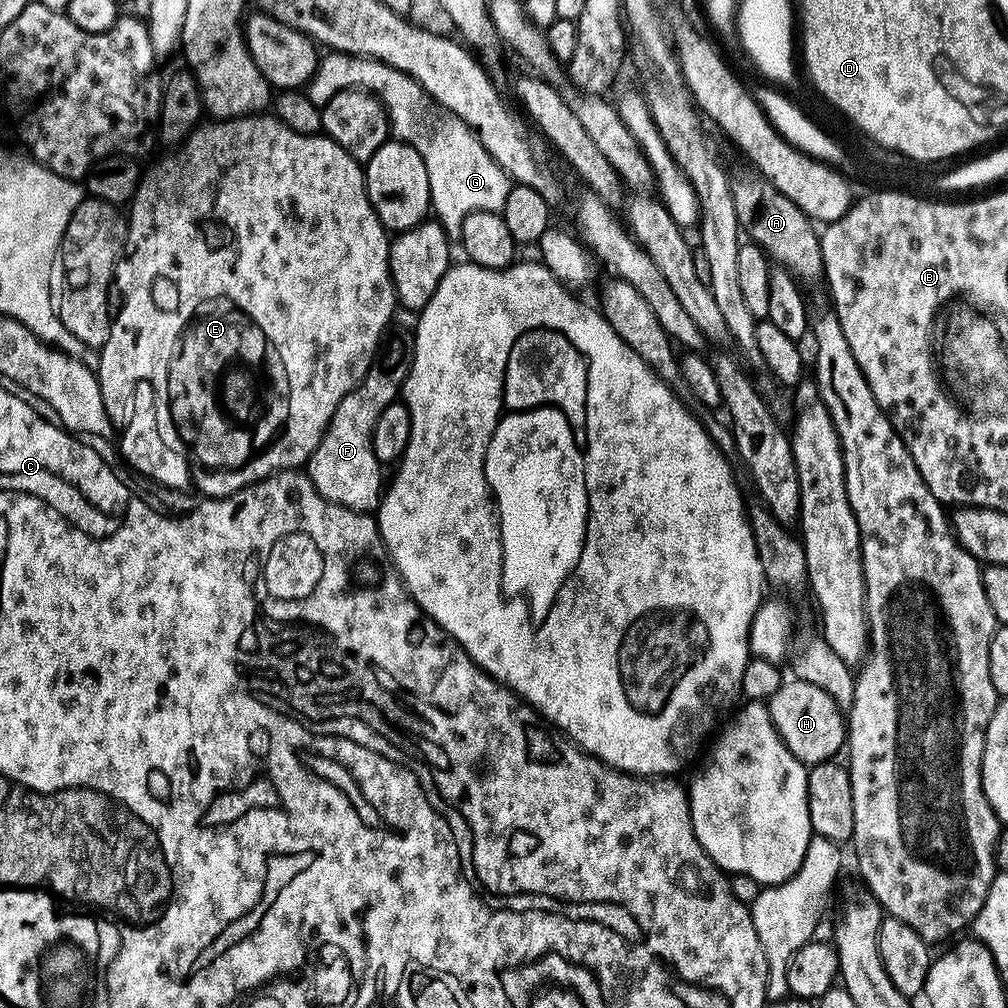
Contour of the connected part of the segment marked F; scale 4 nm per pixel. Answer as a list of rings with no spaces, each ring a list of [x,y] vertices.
[[[389,327],[380,339],[376,356],[360,384],[354,390],[350,390],[350,394],[346,394],[342,402],[338,402],[338,410],[334,410],[322,442],[316,447],[306,465],[308,477],[314,482],[318,494],[355,512],[372,514],[380,507],[382,465],[378,462],[372,445],[374,426],[378,422],[378,414],[382,414],[386,406],[397,403],[410,374],[410,366],[414,362],[416,337],[413,329],[396,327]]]

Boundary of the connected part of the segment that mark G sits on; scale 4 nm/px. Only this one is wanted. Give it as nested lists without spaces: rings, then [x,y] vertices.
[[[325,51],[319,57],[316,73],[306,85],[310,102],[322,106],[326,102],[330,102],[330,98],[334,98],[334,94],[349,90],[363,90],[377,96],[388,112],[388,126],[391,135],[414,150],[418,150],[418,154],[422,154],[422,158],[426,162],[426,178],[430,182],[431,211],[450,238],[459,237],[462,222],[472,212],[503,213],[506,206],[506,194],[510,194],[513,181],[504,173],[502,166],[498,166],[498,162],[494,162],[494,158],[490,158],[486,146],[482,146],[482,142],[470,131],[466,122],[462,122],[457,116],[443,110],[436,111],[437,113],[428,112],[430,97],[417,80],[410,78],[410,74],[369,56],[352,56],[349,52]]]

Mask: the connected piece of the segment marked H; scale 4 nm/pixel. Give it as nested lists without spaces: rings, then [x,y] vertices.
[[[788,678],[766,703],[782,742],[804,765],[831,760],[839,757],[839,752],[841,755],[846,744],[846,716],[826,690],[814,686],[814,682]]]

